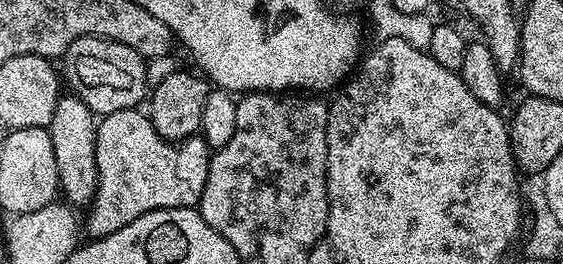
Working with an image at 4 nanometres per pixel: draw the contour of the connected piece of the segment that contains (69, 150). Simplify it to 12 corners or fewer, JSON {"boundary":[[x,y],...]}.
{"boundary":[[62,95],[48,128],[58,188],[71,206],[98,190],[98,121]]}

